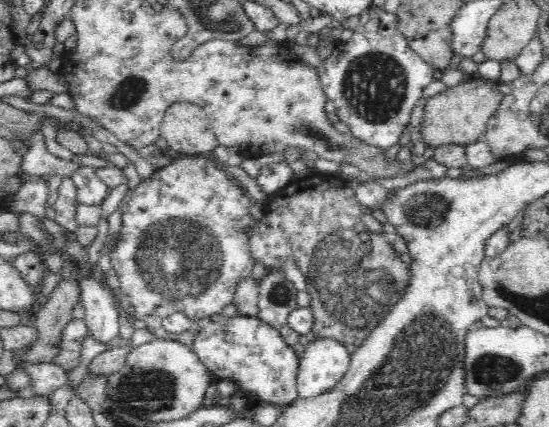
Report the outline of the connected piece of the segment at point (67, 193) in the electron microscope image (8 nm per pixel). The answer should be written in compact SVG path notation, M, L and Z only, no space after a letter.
M63 177L58 188L58 197L52 208L56 211L55 221L71 233L75 233L80 224L76 221L77 187L72 177Z

